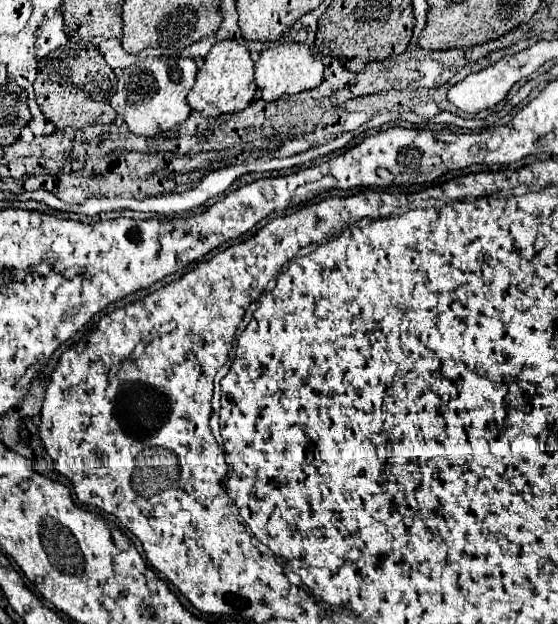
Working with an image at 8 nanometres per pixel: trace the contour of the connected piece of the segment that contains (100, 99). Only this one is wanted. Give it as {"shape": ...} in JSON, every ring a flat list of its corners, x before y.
{"shape":[[89,43,83,49,57,49,39,63,35,79,35,101,39,103,45,119,59,131,63,131,63,127,83,129,89,125,113,123,113,117,117,115,109,105,113,89,117,89,117,77,113,69,105,63,99,49]]}

